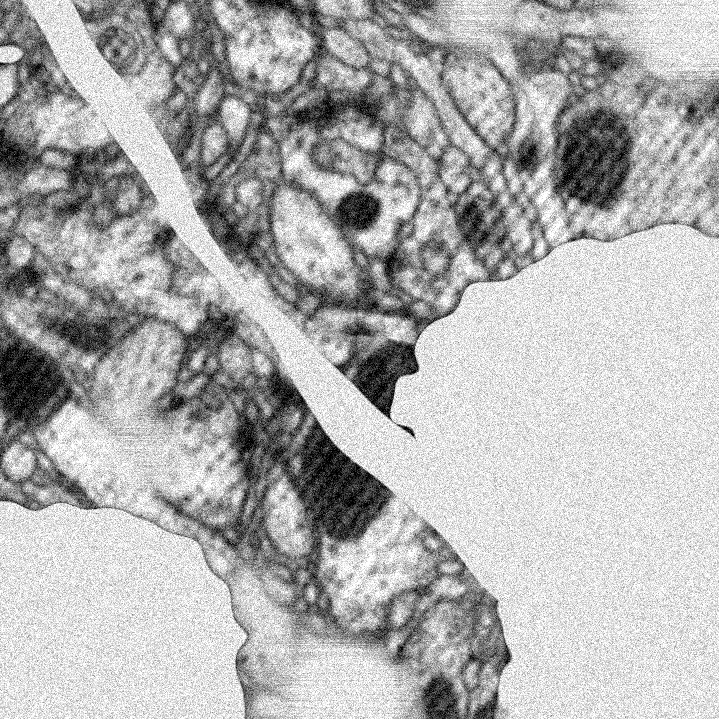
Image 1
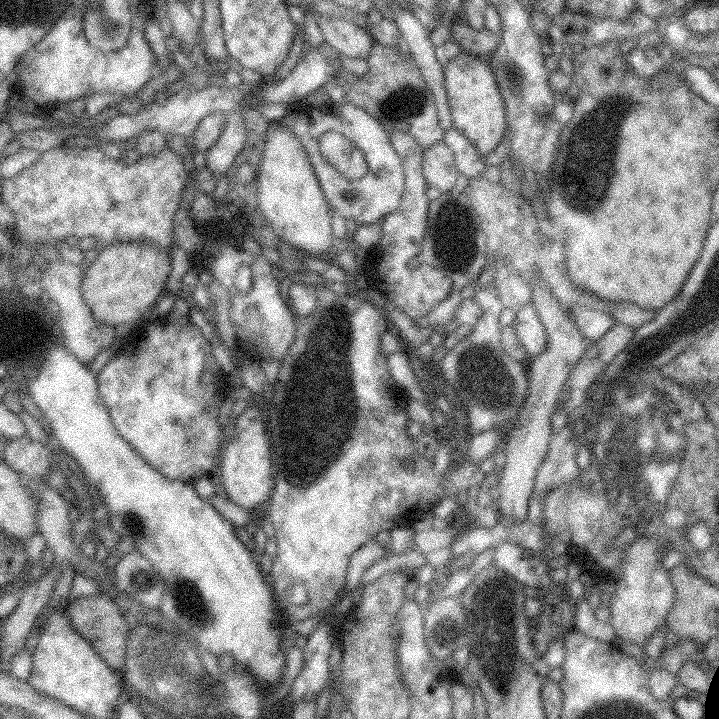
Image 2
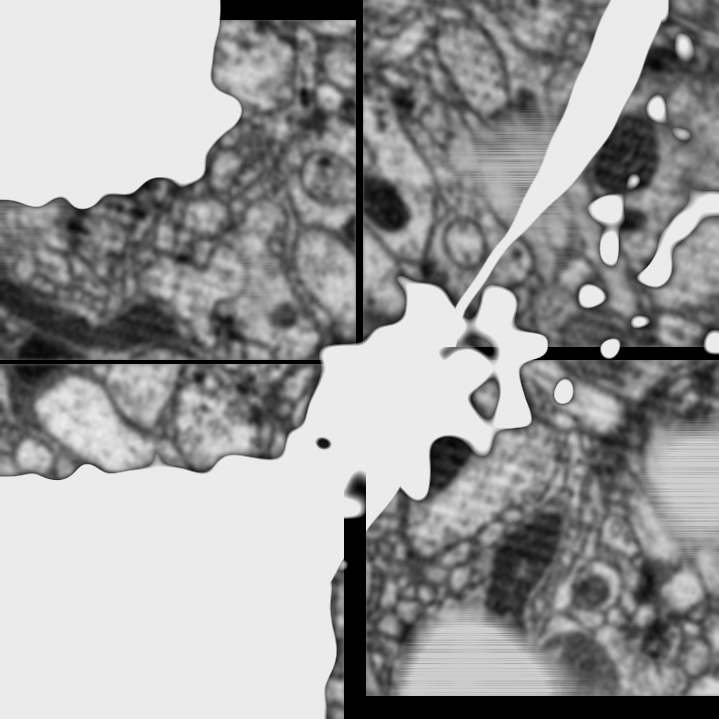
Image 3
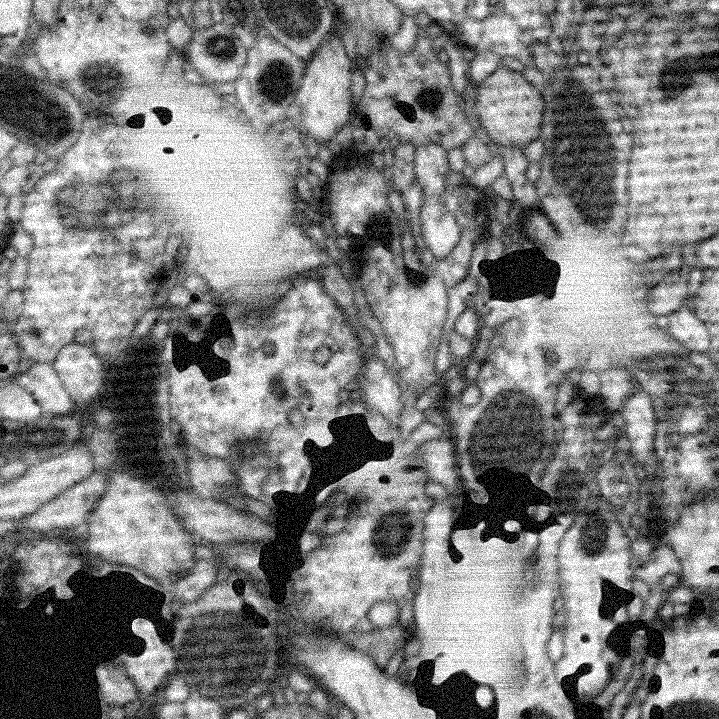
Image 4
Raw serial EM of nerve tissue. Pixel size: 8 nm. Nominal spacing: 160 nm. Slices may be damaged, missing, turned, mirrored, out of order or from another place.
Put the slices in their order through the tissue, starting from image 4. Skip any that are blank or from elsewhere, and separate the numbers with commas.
4, 2, 1, 3

